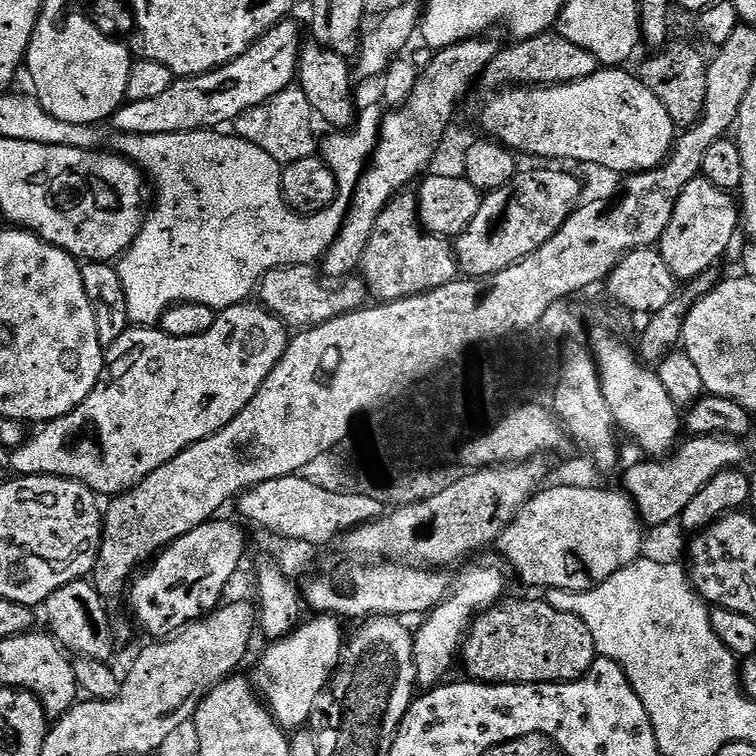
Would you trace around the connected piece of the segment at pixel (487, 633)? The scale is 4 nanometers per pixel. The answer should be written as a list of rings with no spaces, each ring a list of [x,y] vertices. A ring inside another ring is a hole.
[[[508,598],[496,604],[495,607],[481,611],[476,616],[463,641],[462,660],[463,658],[465,670],[472,675],[469,677],[476,682],[485,684],[563,684],[579,680],[580,677],[586,675],[590,670],[590,666],[597,660],[598,653],[594,642],[594,634],[590,634],[590,626],[586,626],[586,622],[582,622],[582,618],[578,618],[573,612],[563,612],[555,603],[547,604],[544,600],[509,600]]]

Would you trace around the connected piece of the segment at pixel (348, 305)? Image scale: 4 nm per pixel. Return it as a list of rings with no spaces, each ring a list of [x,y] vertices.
[[[290,264],[287,268],[270,270],[259,282],[259,303],[279,320],[283,320],[285,325],[296,330],[325,324],[328,320],[365,307],[366,285],[359,275],[349,274],[339,282],[333,282],[314,269],[312,264]]]

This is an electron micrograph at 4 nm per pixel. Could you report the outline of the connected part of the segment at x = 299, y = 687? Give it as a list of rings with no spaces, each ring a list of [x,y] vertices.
[[[316,614],[311,617],[313,620],[305,619],[298,627],[282,639],[269,643],[268,649],[260,656],[256,669],[250,675],[251,683],[255,691],[262,697],[272,717],[277,724],[285,730],[303,728],[309,723],[308,715],[316,704],[316,699],[321,699],[322,693],[329,685],[331,676],[340,660],[342,651],[342,636],[340,640],[341,621],[337,617],[327,614]]]

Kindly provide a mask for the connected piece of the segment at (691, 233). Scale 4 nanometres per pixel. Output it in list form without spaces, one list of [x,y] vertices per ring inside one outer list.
[[[703,178],[692,180],[681,192],[681,197],[670,214],[670,226],[662,234],[658,251],[677,281],[689,282],[708,268],[720,264],[724,251],[732,244],[736,228],[741,227],[742,213],[733,193],[723,192],[714,182]]]

